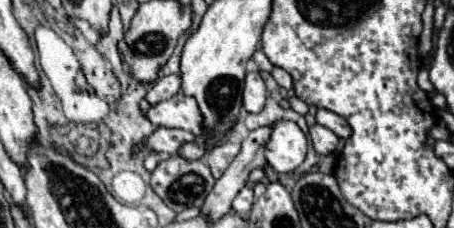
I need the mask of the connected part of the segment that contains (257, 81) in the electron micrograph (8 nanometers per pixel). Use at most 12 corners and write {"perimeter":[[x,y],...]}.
{"perimeter":[[260,73],[246,75],[244,109],[260,113],[266,85]]}

